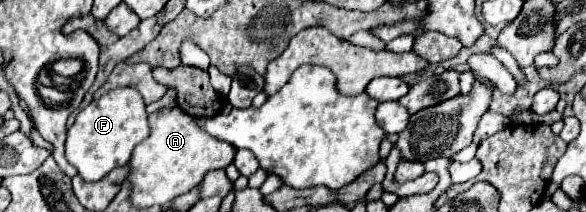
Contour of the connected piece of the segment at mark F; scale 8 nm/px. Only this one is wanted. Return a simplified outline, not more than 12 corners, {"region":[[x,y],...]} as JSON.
{"region":[[133,87],[93,99],[65,157],[87,183],[129,163],[149,135]]}

